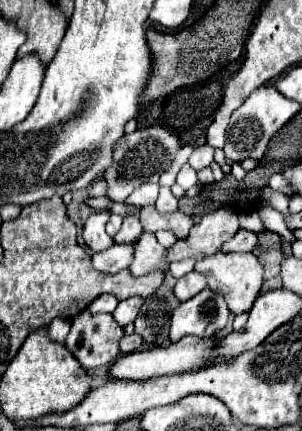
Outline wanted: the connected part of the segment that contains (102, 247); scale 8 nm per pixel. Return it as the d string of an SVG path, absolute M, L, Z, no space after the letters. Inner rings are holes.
M106 210L96 211L92 213L86 223L84 223L84 231L82 231L82 237L84 237L84 243L92 249L92 251L106 251L108 247L114 245L114 239L104 231L104 225L106 225L106 219L110 217L111 212Z

